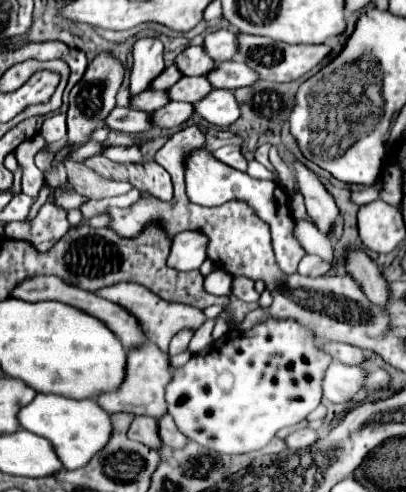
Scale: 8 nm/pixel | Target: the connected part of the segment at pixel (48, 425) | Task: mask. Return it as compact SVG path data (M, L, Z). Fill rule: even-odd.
M36 394L36 398L20 410L18 420L24 430L54 444L66 470L76 470L90 462L90 456L98 454L108 444L112 430L112 414L106 414L96 400L70 400L54 394Z

